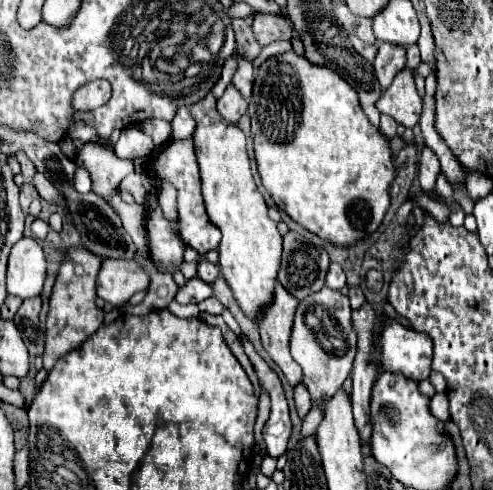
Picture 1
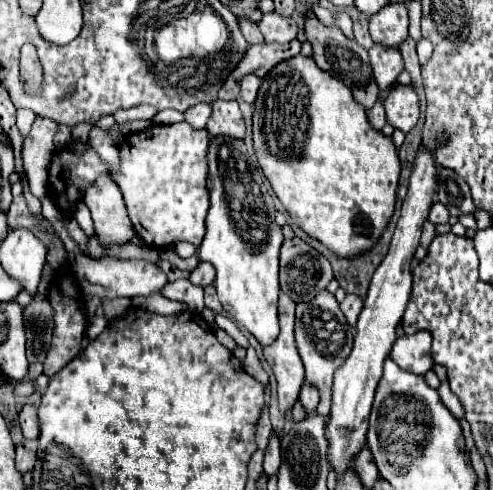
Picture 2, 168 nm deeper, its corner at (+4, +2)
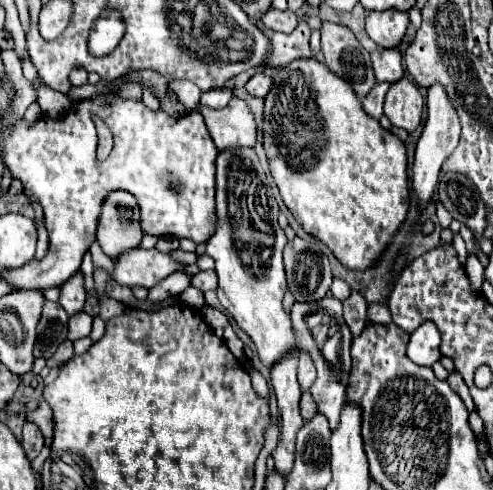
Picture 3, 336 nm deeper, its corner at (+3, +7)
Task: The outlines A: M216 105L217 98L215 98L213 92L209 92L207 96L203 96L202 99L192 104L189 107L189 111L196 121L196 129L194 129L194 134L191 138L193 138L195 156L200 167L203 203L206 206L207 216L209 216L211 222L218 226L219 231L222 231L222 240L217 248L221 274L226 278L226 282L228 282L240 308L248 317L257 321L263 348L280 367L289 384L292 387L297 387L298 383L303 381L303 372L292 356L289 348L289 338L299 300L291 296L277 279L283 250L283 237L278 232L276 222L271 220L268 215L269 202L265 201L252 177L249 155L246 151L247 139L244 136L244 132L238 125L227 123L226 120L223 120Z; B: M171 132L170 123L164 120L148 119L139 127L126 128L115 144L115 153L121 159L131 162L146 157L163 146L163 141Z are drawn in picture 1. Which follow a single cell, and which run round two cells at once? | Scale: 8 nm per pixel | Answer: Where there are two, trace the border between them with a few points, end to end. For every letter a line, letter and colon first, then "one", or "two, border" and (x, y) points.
A: two, border (276, 278), (272, 297), (255, 319)
B: two, border (139, 126), (139, 129), (157, 148)

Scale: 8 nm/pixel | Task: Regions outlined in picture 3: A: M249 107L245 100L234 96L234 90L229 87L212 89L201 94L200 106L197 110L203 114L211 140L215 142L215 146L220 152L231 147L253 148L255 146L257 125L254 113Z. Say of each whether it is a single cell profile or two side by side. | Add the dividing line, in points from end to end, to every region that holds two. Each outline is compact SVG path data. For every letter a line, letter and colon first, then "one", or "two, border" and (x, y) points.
A: two, border (234, 96), (220, 108), (200, 106)

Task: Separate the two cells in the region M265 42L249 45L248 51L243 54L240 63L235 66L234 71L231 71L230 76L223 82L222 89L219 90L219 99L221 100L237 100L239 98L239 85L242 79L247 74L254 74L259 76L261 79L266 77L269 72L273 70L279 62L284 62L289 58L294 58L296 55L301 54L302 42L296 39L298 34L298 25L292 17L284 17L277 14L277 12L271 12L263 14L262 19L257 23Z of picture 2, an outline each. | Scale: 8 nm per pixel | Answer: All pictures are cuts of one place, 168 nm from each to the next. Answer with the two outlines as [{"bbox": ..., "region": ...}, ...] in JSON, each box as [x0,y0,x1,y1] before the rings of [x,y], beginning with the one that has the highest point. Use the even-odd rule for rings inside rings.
[{"bbox":[257,12,298,44],"region":[[[271,12],[263,14],[262,19],[257,23],[265,42],[276,42],[285,44],[295,40],[298,34],[298,25],[292,17],[284,17]]]},{"bbox":[219,39,302,100],"region":[[[295,39],[285,44],[263,42],[249,45],[248,51],[243,54],[240,63],[235,66],[234,71],[231,71],[226,82],[223,82],[222,89],[219,90],[219,99],[237,100],[239,98],[239,85],[247,74],[254,74],[263,79],[279,62],[284,62],[301,54],[302,44],[300,40]]]}]

